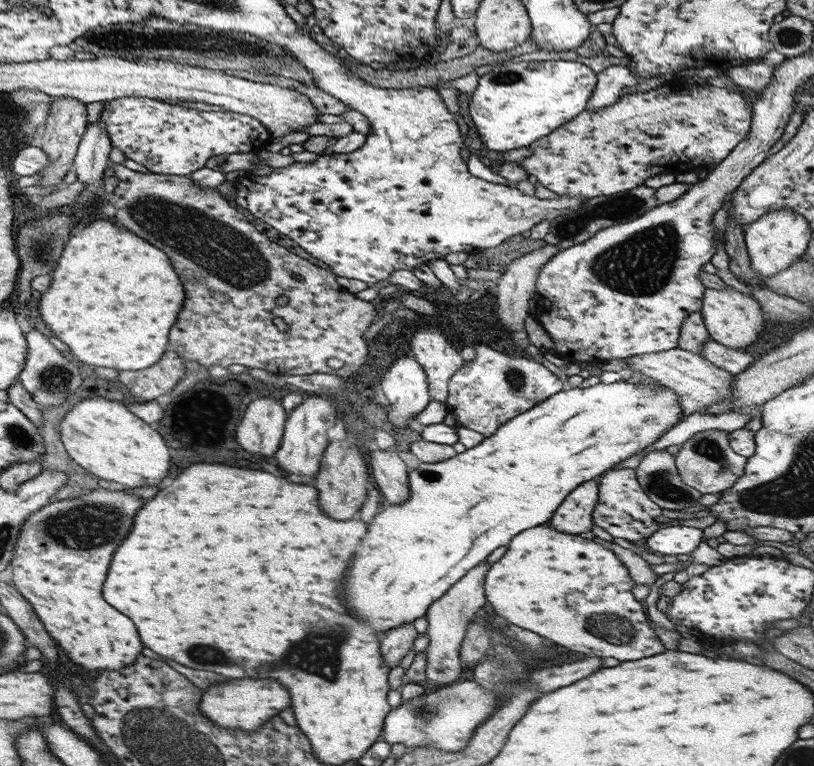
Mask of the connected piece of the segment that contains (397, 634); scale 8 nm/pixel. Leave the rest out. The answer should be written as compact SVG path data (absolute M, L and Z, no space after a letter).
M413 622L399 624L395 628L389 628L379 638L379 657L387 668L395 668L401 663L401 659L409 652L413 640L418 636Z

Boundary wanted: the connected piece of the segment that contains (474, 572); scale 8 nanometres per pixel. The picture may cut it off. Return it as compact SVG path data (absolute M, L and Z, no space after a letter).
M487 562L479 563L470 568L462 578L457 579L447 591L437 600L434 600L425 611L427 620L427 638L429 643L424 655L424 676L426 681L433 681L441 686L450 685L464 676L464 669L459 663L459 647L465 637L465 631L479 610L486 603L483 580L485 572L489 570Z

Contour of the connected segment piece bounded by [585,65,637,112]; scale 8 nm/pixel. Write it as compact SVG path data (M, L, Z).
M612 65L605 67L596 74L596 83L593 87L591 97L587 99L585 110L597 112L601 108L613 104L622 94L621 89L625 86L633 86L637 82L631 68L623 65Z

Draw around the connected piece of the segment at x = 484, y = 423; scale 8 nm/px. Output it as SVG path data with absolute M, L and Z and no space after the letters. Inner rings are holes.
M477 343L473 348L474 359L463 362L447 384L445 406L447 413L455 415L456 426L475 430L484 437L491 436L505 422L565 389L559 378L541 363L499 352L483 343Z

